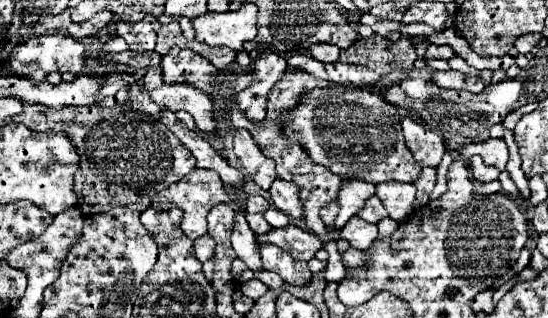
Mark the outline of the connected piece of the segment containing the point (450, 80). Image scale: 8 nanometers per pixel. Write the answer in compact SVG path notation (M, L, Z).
M434 71L432 81L442 89L458 89L458 91L470 91L470 93L480 93L484 89L484 83L480 77L468 77L460 71Z

